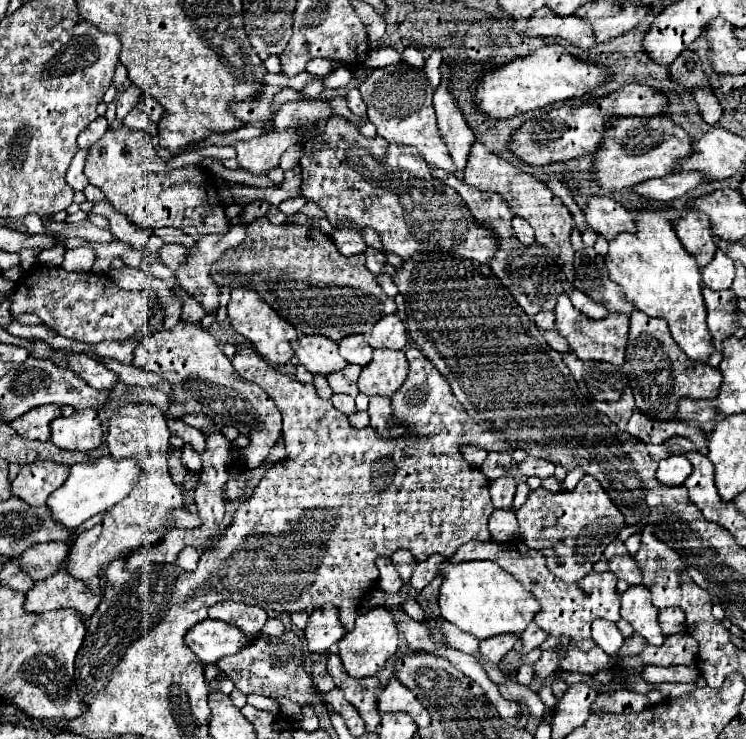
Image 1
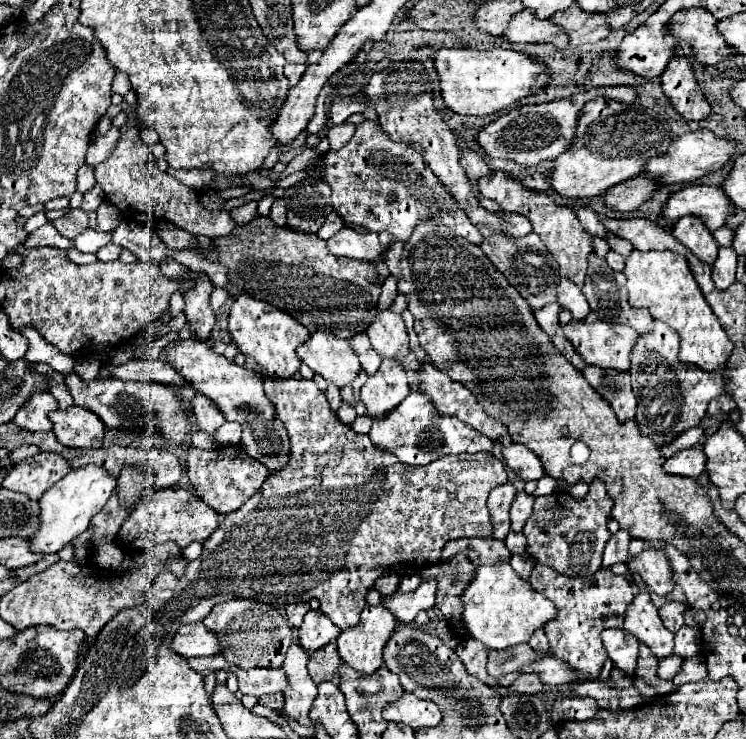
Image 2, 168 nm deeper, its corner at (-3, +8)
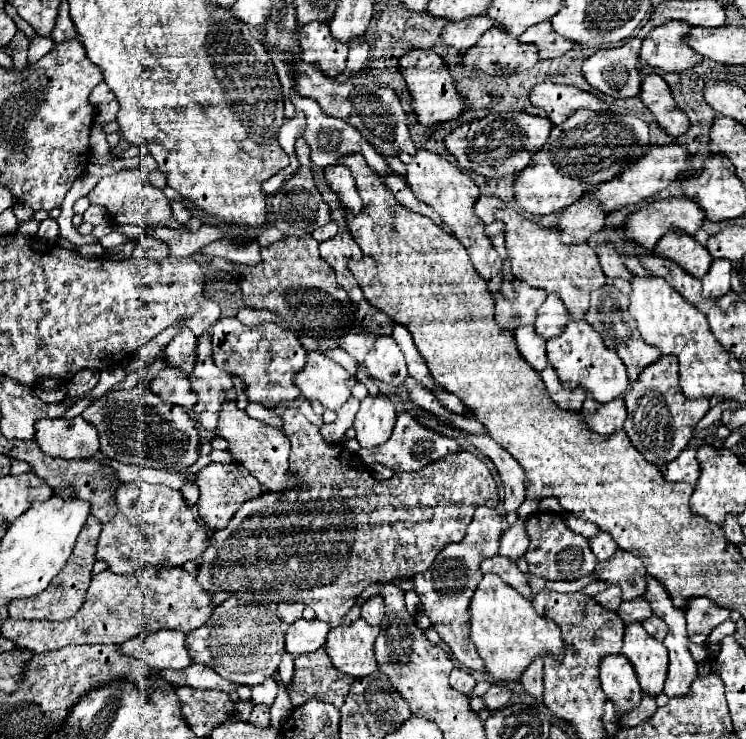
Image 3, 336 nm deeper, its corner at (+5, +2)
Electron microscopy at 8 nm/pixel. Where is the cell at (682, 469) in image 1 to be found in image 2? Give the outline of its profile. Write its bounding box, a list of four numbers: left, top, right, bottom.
[664,449,706,477]

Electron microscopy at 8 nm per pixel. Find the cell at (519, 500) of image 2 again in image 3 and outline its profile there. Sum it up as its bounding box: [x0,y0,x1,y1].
[500,519,528,559]

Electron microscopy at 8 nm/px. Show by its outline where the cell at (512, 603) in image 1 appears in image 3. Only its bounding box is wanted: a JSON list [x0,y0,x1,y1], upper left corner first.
[470,575,564,683]

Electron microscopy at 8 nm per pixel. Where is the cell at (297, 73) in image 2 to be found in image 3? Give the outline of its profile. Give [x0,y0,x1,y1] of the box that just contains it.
[290,91,368,169]

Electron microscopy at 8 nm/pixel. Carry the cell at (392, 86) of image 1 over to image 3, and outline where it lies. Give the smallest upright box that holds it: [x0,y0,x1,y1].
[398,149,504,291]

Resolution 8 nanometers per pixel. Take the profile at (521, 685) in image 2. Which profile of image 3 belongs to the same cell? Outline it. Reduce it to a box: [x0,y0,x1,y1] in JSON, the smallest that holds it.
[484,683,512,709]

